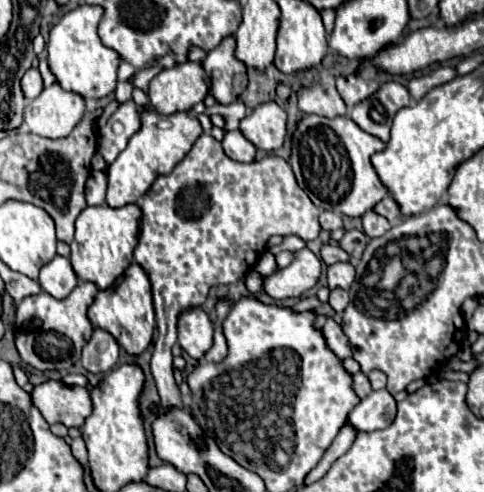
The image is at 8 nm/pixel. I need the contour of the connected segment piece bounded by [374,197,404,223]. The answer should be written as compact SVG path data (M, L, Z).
M384 197L376 207L376 213L380 213L382 217L386 217L390 223L398 223L404 219L404 215L400 215L400 207L396 207L396 201L392 197Z

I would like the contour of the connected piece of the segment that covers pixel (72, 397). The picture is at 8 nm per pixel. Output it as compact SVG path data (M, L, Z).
M46 381L32 391L32 403L40 409L44 419L54 425L82 427L92 413L92 401L84 387L68 387L60 381Z

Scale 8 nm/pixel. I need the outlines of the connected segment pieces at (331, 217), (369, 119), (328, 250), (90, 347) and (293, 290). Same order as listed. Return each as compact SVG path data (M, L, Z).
M322 211L322 213L320 213L320 225L322 225L324 231L342 229L342 217L336 215L334 211Z
M390 81L390 83L384 83L372 97L360 101L350 111L350 119L362 131L388 143L390 127L392 127L392 119L394 119L396 111L400 111L400 107L408 107L408 105L412 105L408 89L396 81Z
M332 243L332 245L324 245L322 247L322 261L326 265L332 265L332 263L352 263L352 257L342 247Z
M94 329L92 339L82 349L82 365L90 373L108 373L118 363L118 343L102 329Z
M302 249L294 253L294 261L286 269L264 279L264 291L276 301L300 297L318 283L320 273L320 259L310 249Z

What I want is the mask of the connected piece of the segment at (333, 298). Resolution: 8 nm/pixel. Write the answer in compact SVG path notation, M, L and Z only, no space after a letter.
M334 289L334 291L330 291L330 301L328 303L336 313L342 313L344 307L348 305L348 293L342 291L342 289Z

